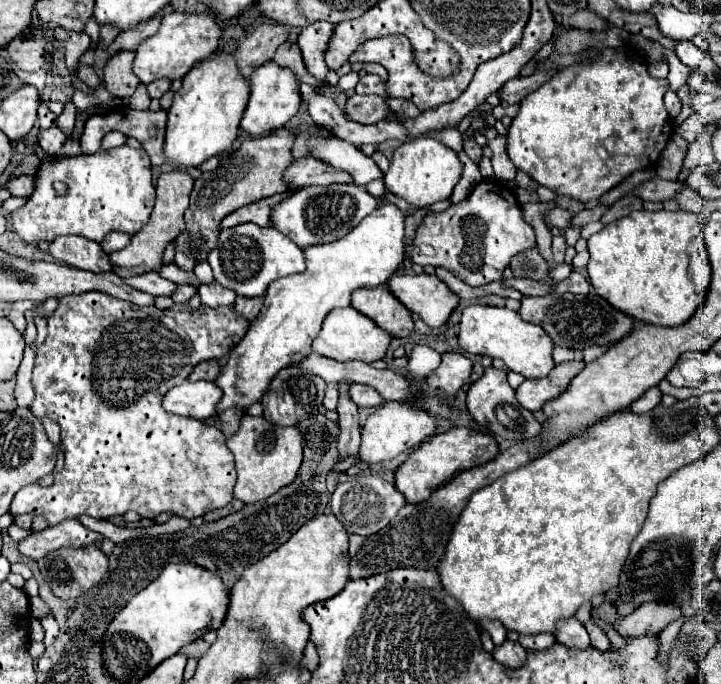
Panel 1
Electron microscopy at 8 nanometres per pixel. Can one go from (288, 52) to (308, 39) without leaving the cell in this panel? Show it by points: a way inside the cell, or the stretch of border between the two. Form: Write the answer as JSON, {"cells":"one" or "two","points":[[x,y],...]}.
{"cells":"two","points":[[297,43],[301,51],[301,56],[304,65],[306,66],[308,73],[311,75],[311,78],[316,78],[320,83],[326,84]]}

